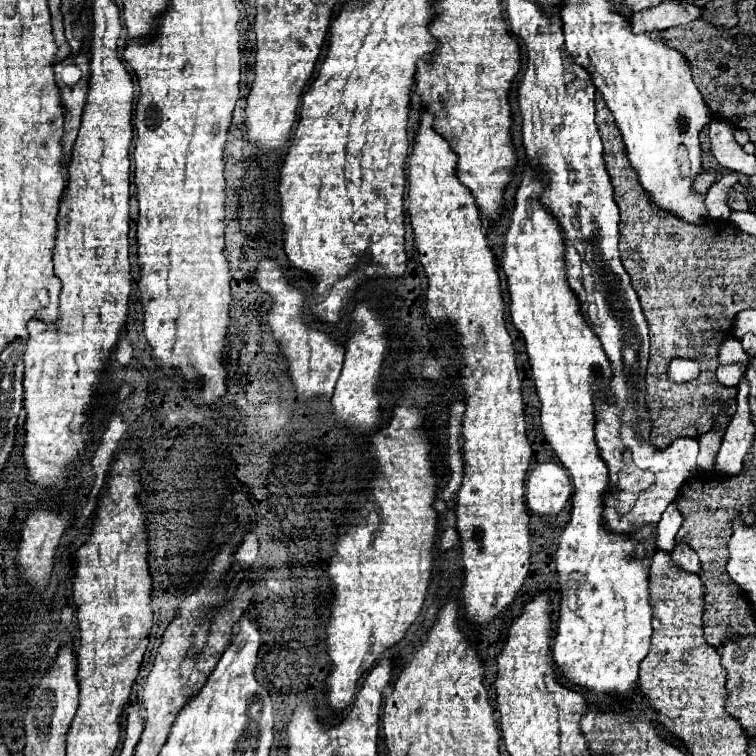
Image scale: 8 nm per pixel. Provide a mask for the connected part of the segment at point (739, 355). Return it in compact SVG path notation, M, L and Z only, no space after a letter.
M728 336L720 348L718 348L718 360L720 364L730 364L730 362L748 362L748 354L744 354L740 340L734 336Z

